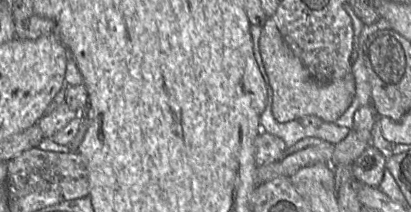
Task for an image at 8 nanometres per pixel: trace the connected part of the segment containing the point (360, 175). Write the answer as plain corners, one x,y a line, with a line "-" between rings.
369,145
352,164
356,181
370,187
379,188
386,170
387,159
382,153

